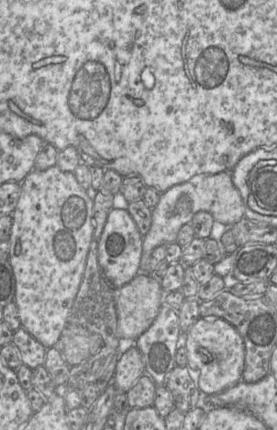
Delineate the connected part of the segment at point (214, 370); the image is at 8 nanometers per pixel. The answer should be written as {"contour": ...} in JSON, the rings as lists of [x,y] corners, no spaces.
{"contour":[[[200,317],[187,333],[182,333],[181,344],[187,350],[187,367],[204,396],[219,394],[242,380],[245,366],[244,341],[237,329],[224,319]]]}

